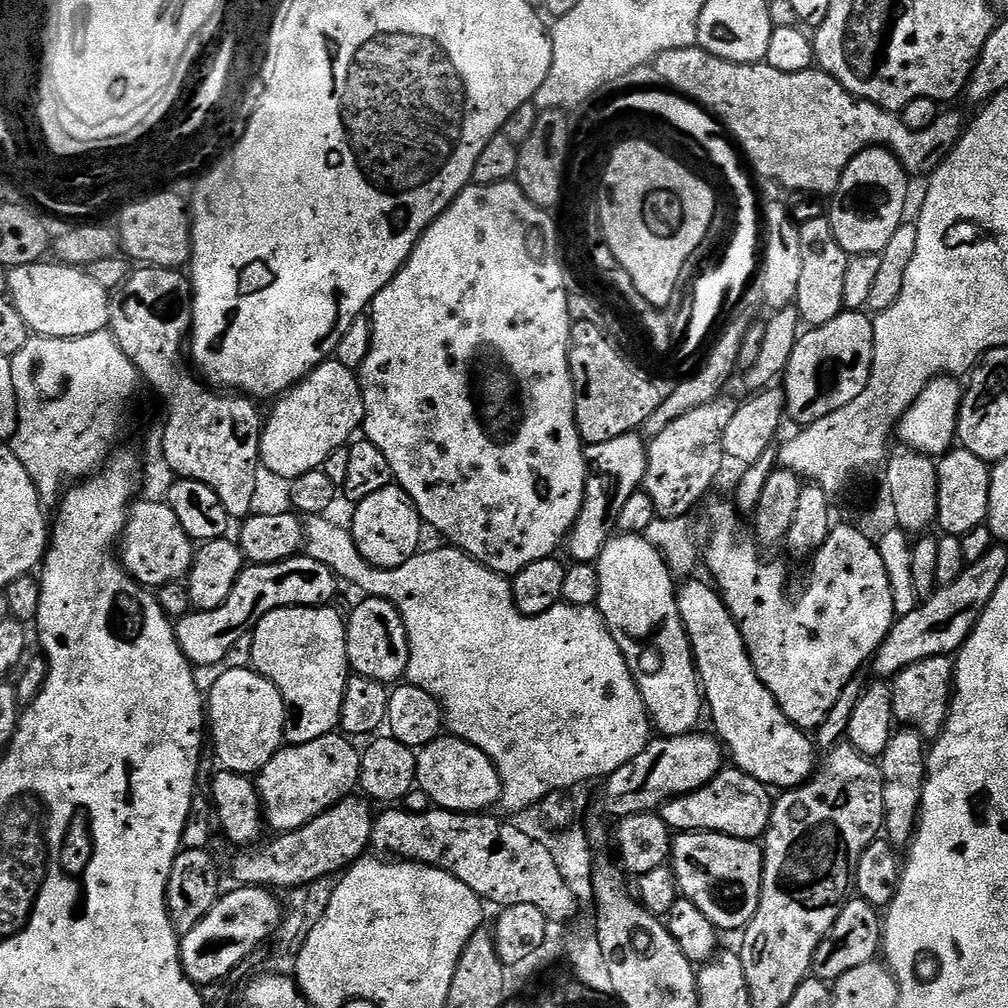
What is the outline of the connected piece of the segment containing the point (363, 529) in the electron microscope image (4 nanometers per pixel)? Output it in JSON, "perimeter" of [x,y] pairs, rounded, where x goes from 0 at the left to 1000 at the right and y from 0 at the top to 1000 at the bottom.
{"perimeter":[[[386,482],[375,486],[375,490],[367,490],[367,494],[356,497],[352,504],[347,527],[359,554],[366,556],[371,563],[394,563],[418,547],[417,507],[397,483]]]}

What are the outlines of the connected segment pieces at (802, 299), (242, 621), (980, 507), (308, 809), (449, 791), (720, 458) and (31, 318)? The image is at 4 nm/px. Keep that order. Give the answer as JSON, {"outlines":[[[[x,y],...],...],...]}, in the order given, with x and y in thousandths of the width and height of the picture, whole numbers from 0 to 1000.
{"outlines":[[[[819,216],[802,218],[793,223],[796,236],[796,276],[792,276],[792,292],[788,305],[794,310],[795,318],[807,325],[814,325],[832,310],[838,309],[835,300],[835,283],[839,276],[839,264],[843,257],[841,251],[831,244],[827,236],[825,221]]],[[[295,550],[275,560],[247,559],[238,567],[234,580],[228,585],[224,597],[212,605],[190,605],[174,616],[175,632],[195,664],[210,663],[227,654],[233,639],[241,636],[254,619],[273,603],[316,603],[330,598],[335,573],[327,562],[319,562],[304,550]]],[[[954,442],[945,443],[932,453],[929,461],[931,478],[931,510],[929,520],[938,532],[957,532],[962,526],[977,523],[982,502],[982,478],[984,470],[981,461],[962,446]]],[[[330,728],[315,732],[312,736],[279,741],[272,753],[256,767],[256,785],[265,809],[286,817],[282,819],[287,822],[299,821],[300,818],[308,816],[312,811],[318,810],[325,802],[330,802],[335,795],[350,789],[357,776],[359,746],[348,737],[352,738],[344,729]]],[[[447,728],[434,730],[431,736],[427,736],[422,742],[413,746],[413,782],[421,785],[433,797],[430,799],[434,803],[457,808],[483,807],[487,803],[484,802],[487,798],[495,799],[496,789],[500,786],[494,764],[485,750],[478,744],[474,744],[474,740]]],[[[711,395],[685,407],[661,423],[657,431],[646,434],[642,441],[643,462],[637,486],[647,496],[648,509],[656,516],[677,516],[701,490],[720,461],[716,435],[720,422],[728,415],[731,398]]],[[[63,260],[48,261],[27,262],[8,267],[7,293],[13,304],[22,312],[29,330],[40,335],[69,335],[72,337],[73,335],[88,333],[94,329],[104,328],[111,315],[113,301],[109,290],[99,284],[82,265]]]]}

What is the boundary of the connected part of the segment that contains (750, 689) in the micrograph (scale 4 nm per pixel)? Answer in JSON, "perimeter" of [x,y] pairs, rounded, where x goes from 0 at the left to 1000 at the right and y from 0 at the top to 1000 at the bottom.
{"perimeter":[[[691,573],[684,574],[682,577],[676,578],[673,583],[673,605],[675,606],[675,612],[679,618],[679,624],[683,630],[683,636],[687,639],[687,653],[690,657],[690,666],[692,668],[692,674],[696,680],[696,690],[700,695],[700,706],[706,709],[706,718],[709,729],[712,731],[715,738],[718,739],[718,745],[724,751],[725,757],[734,765],[744,768],[744,772],[748,772],[752,776],[761,778],[770,784],[781,784],[784,782],[790,782],[794,778],[799,778],[802,774],[805,774],[806,767],[810,765],[812,761],[812,750],[810,754],[810,746],[812,747],[811,739],[808,737],[807,731],[803,729],[799,723],[794,722],[790,718],[784,716],[784,712],[780,712],[780,708],[776,708],[776,704],[772,700],[772,696],[768,692],[768,688],[764,688],[764,685],[759,681],[752,673],[750,668],[750,662],[748,657],[744,653],[742,648],[742,642],[740,637],[736,633],[734,623],[730,619],[730,614],[724,609],[724,605],[718,599],[718,593],[714,590],[713,586],[705,578],[697,579],[696,576],[690,575]]]}

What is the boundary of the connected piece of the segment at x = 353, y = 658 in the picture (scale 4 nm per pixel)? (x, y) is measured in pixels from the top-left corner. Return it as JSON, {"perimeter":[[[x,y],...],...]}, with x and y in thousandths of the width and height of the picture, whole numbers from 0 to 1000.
{"perimeter":[[[358,594],[358,599],[344,612],[345,657],[354,671],[362,671],[382,681],[392,680],[402,674],[407,653],[403,621],[395,605],[382,595]]]}

